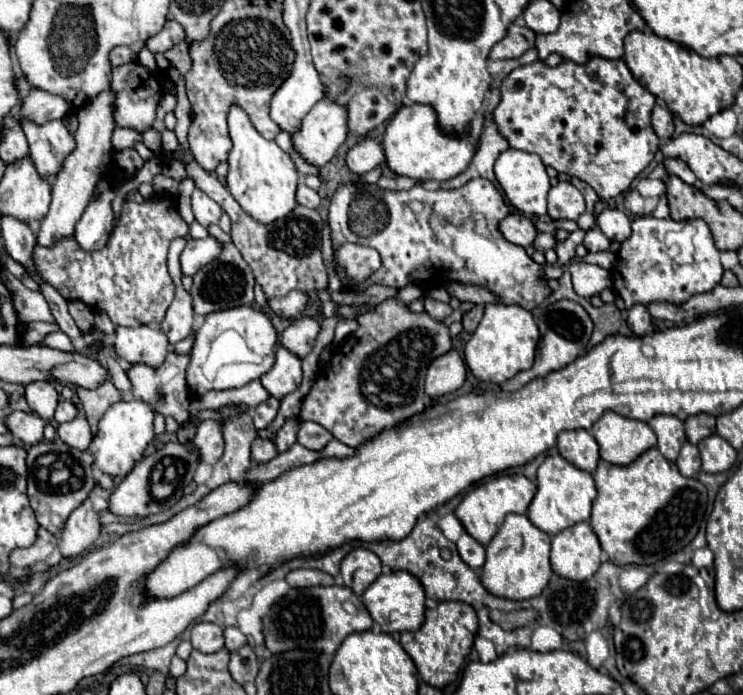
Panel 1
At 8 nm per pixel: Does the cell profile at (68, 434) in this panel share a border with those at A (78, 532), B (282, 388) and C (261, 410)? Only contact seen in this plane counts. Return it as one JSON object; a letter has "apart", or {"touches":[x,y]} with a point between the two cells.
{"A":"apart","B":"apart","C":"apart"}

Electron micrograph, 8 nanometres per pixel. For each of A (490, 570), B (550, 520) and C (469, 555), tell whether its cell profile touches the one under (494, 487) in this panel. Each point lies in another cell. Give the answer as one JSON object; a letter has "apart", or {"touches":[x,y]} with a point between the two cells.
{"A":{"touches":[503,522]},"B":{"touches":[533,497]},"C":{"touches":[475,539]}}

